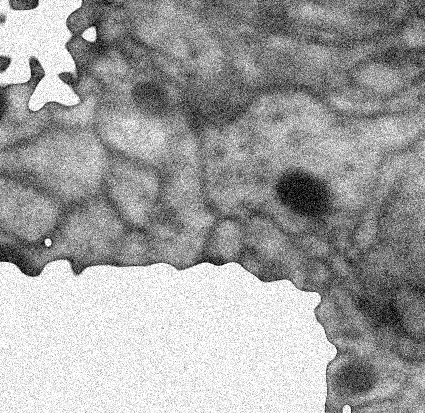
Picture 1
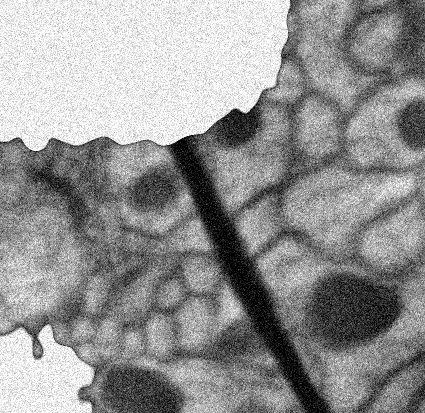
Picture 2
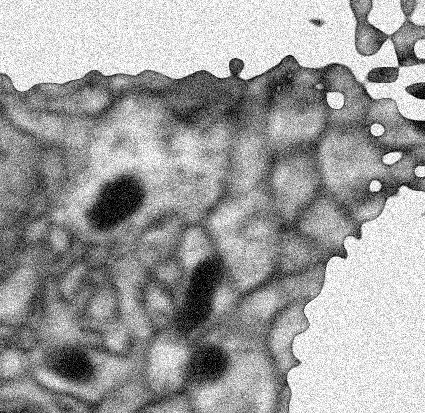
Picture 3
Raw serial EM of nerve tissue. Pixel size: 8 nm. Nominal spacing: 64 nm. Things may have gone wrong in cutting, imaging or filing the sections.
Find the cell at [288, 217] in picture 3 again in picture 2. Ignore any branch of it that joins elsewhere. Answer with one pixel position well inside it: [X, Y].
[255, 231]

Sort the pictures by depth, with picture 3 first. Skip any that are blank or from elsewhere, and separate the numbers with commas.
3, 1, 2

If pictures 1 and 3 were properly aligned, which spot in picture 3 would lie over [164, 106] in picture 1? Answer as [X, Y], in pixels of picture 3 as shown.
[265, 100]

